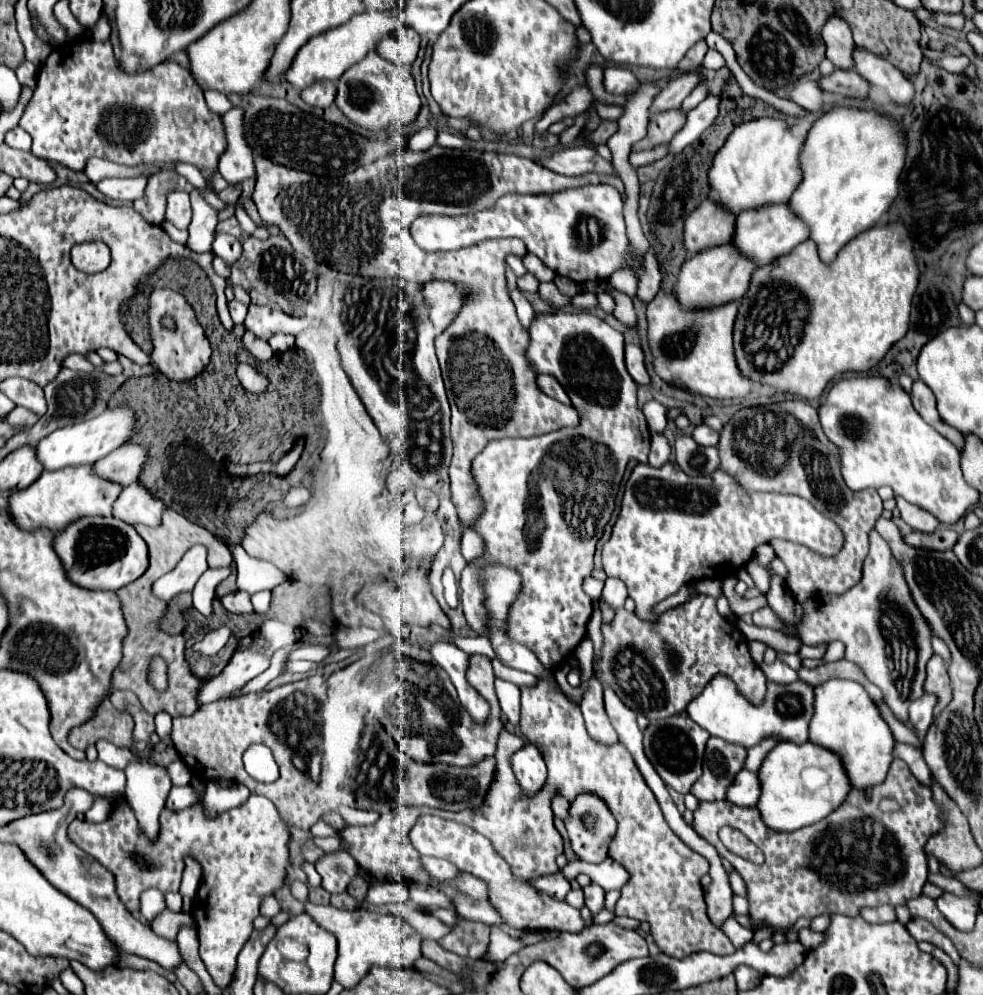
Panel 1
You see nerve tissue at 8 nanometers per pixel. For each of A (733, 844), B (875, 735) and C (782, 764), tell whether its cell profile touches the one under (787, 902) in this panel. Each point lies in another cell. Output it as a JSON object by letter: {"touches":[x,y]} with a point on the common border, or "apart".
{"A":{"touches":[748,839]},"B":{"touches":[880,782]},"C":{"touches":[801,827]}}

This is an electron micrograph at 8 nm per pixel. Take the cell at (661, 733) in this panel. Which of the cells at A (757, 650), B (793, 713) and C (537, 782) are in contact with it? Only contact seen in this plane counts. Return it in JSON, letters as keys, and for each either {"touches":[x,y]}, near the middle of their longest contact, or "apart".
{"A":"apart","B":{"touches":[697,723]},"C":"apart"}

